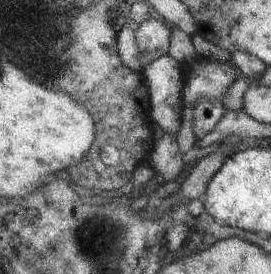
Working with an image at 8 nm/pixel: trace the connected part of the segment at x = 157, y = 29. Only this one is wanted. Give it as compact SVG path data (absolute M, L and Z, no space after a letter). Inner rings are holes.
M163 19L149 21L140 25L137 29L137 41L141 47L141 63L143 69L156 59L170 53L171 27Z

